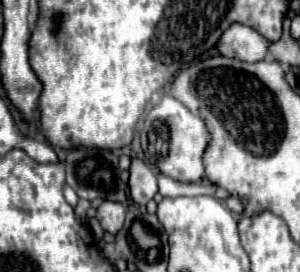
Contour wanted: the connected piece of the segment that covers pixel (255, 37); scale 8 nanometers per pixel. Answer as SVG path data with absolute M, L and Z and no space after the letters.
M235 23L221 35L217 49L223 57L257 63L267 57L269 45L271 41L265 39L259 31L253 31L253 27Z

